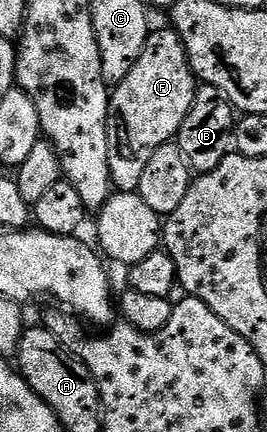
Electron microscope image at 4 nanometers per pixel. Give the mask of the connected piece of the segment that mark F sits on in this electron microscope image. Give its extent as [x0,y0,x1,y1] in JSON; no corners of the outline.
[107,28,197,194]

